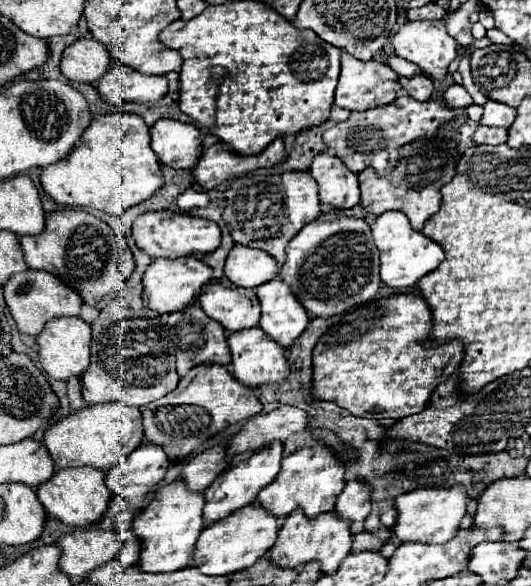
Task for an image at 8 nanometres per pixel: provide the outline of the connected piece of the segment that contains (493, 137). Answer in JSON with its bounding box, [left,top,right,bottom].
[472,126,508,144]

